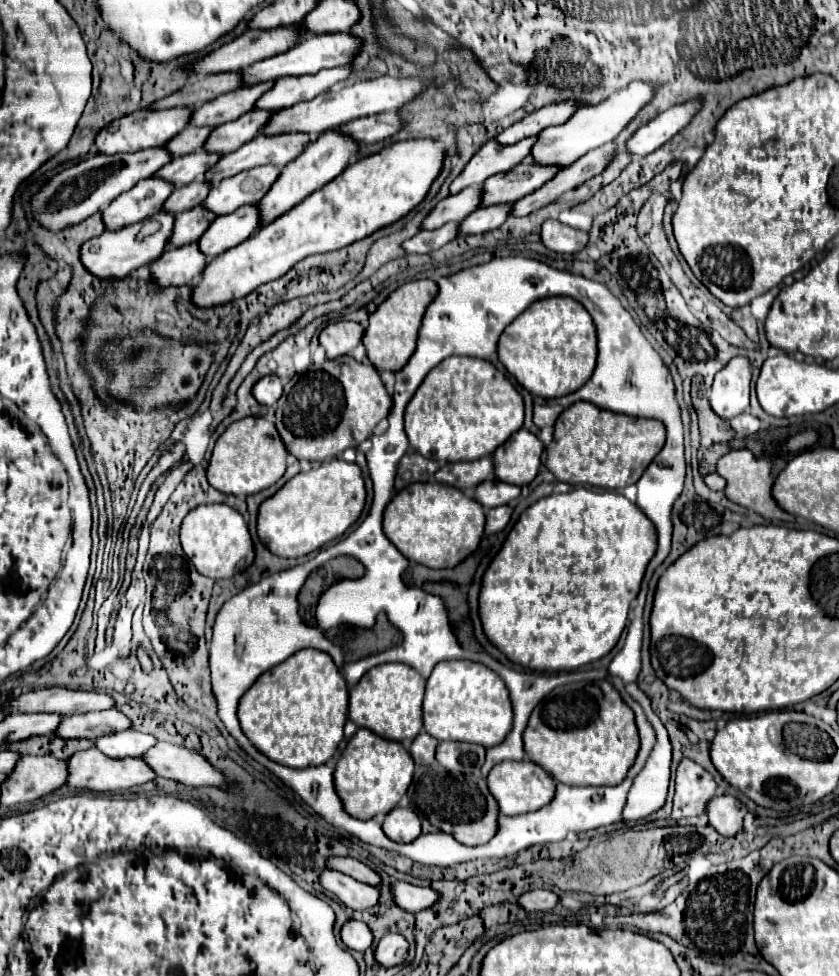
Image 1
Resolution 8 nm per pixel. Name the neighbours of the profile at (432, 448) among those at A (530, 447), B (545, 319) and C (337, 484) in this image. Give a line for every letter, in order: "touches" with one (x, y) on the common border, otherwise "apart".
A: touches (505, 440)
B: touches (504, 370)
C: apart

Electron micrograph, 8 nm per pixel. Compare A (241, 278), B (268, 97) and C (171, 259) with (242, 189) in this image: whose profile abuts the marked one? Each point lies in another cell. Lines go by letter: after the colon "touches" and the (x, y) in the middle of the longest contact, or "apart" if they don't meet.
A: apart
B: apart
C: apart

